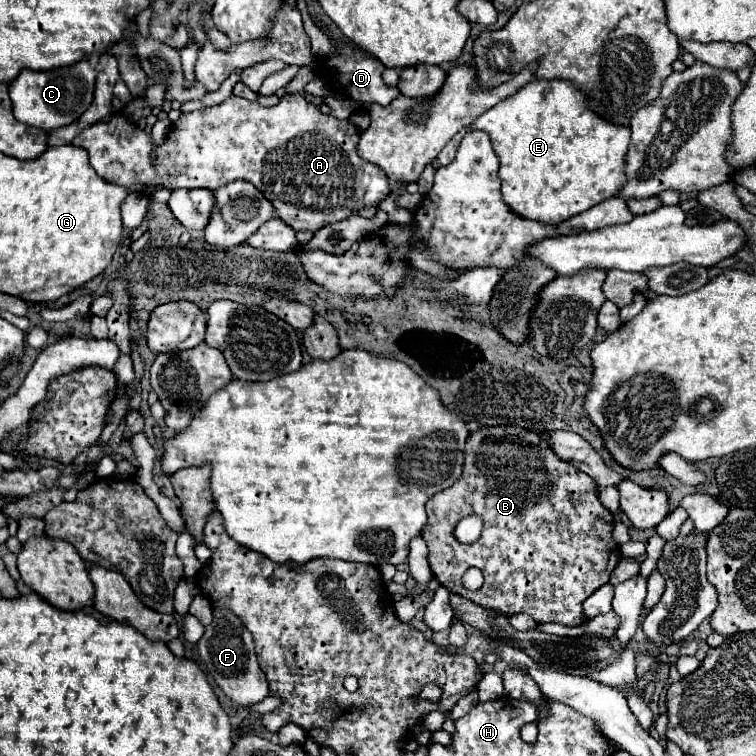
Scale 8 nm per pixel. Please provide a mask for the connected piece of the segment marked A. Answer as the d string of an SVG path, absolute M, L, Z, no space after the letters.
M288 94L284 96L276 106L272 108L264 108L260 106L258 102L248 102L240 96L230 96L228 100L224 100L222 104L218 106L212 106L212 108L202 108L202 110L194 110L194 112L188 112L188 114L182 114L168 130L166 134L166 140L162 144L154 144L152 136L138 128L138 124L134 120L130 120L126 114L122 112L112 112L108 118L84 128L74 140L72 144L74 146L80 146L88 152L88 162L90 166L96 170L96 174L100 178L104 178L106 182L110 184L118 184L118 186L124 186L128 192L136 192L136 190L144 190L146 194L150 194L150 190L156 190L156 188L170 188L170 190L176 190L176 188L208 188L208 190L214 190L214 188L220 188L232 180L246 180L250 184L254 184L274 206L274 216L280 218L282 222L286 222L290 228L294 228L296 232L298 230L310 230L310 232L316 232L320 230L322 226L326 224L332 224L332 222L340 222L352 214L356 214L356 210L364 208L364 206L376 206L382 198L386 198L390 194L388 190L388 180L384 178L384 172L378 168L378 166L372 166L370 162L364 162L358 154L356 154L356 142L360 138L360 132L358 128L350 122L350 120L338 120L334 116L328 116L328 114L322 114L314 104L310 104L308 100L304 100L300 94Z

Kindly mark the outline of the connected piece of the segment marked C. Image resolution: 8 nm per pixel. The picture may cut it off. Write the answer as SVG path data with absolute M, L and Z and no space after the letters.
M80 60L72 66L62 66L56 70L28 70L24 68L16 80L10 84L10 98L14 102L14 116L18 122L36 126L42 130L54 130L72 124L90 106L90 94L94 96L96 70L88 60Z

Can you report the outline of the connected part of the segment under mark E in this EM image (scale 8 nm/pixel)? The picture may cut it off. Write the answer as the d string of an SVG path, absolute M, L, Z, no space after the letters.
M564 80L528 82L516 94L486 110L486 114L472 122L468 130L484 130L490 134L492 146L500 158L502 200L514 214L526 220L536 220L542 224L560 224L608 198L618 196L618 192L628 182L624 168L630 144L630 128L612 126L610 122L596 118L596 114L588 110L584 94L580 94L576 86Z

